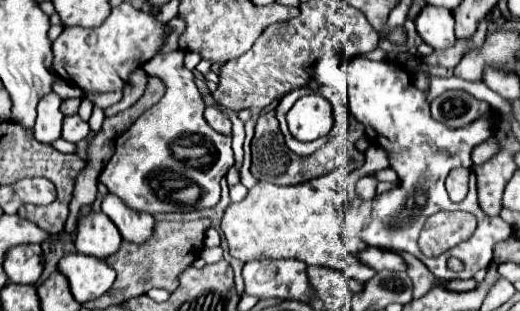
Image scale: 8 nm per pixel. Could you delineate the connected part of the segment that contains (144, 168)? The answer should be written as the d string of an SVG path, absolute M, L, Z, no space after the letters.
M177 49L167 54L153 57L143 65L149 76L159 77L166 86L166 93L159 103L149 107L125 133L115 141L115 153L99 175L99 181L109 189L109 193L121 197L127 207L143 213L167 213L167 211L193 211L213 207L221 195L221 179L233 167L231 137L217 133L209 127L203 117L205 105L199 89L193 83L193 73L184 66L185 51Z

